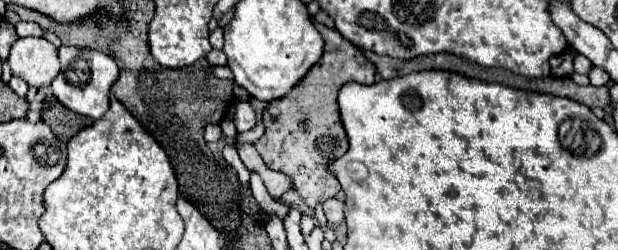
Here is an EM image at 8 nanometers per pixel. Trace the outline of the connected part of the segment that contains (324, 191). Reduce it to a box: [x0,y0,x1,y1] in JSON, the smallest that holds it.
[255,23,375,209]

